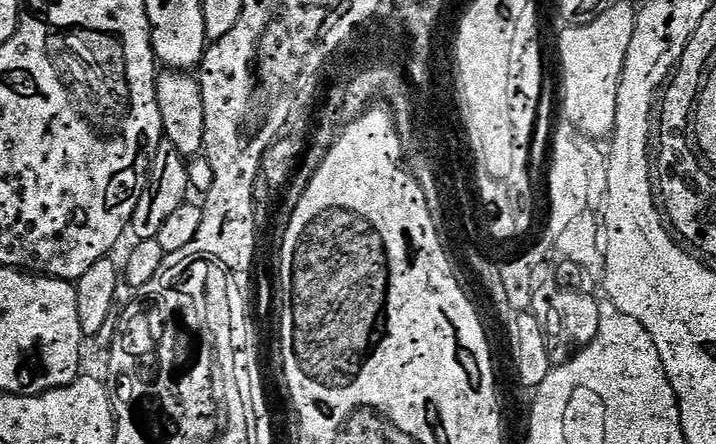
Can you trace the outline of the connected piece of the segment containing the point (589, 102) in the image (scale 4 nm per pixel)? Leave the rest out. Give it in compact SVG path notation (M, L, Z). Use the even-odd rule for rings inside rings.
M628 22L626 30L618 30L618 34L614 30L604 30L604 26L598 24L562 28L558 54L562 61L570 64L562 68L563 96L560 108L576 121L582 132L602 136L616 119L618 86L635 26Z

